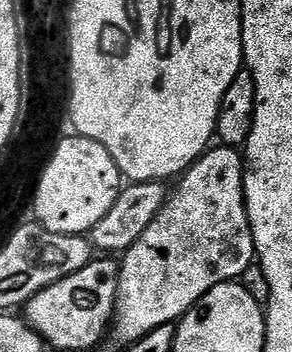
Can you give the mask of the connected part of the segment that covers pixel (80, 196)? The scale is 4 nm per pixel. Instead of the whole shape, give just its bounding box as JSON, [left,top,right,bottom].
[35,136,122,235]

